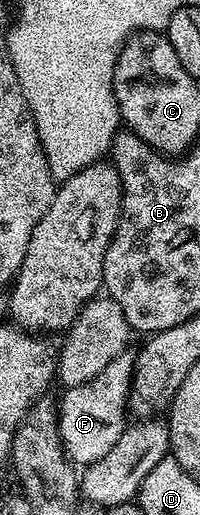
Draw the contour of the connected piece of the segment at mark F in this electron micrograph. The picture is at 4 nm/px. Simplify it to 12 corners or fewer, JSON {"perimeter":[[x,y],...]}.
{"perimeter":[[121,353],[59,399],[73,464],[108,455],[126,428],[134,358]]}

